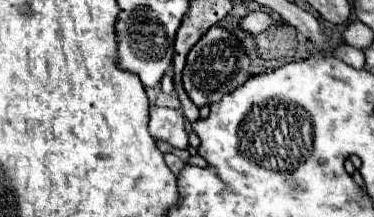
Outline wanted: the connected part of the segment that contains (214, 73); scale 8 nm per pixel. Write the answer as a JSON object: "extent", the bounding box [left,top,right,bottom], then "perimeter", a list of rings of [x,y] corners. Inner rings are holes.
{"extent":[183,26,251,108],"perimeter":[[[213,26],[189,52],[187,64],[183,70],[183,86],[189,98],[193,100],[193,104],[201,108],[205,104],[219,102],[225,94],[241,86],[251,76],[249,66],[251,66],[251,60],[245,54],[239,40],[231,32],[223,30],[221,26]]]}

